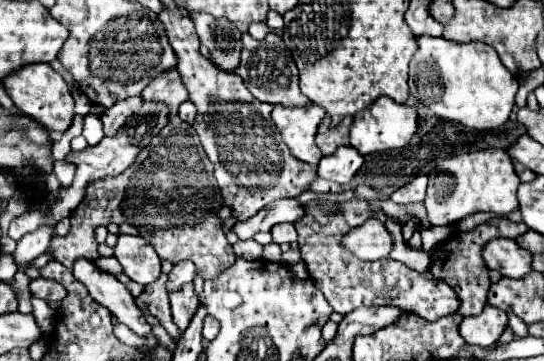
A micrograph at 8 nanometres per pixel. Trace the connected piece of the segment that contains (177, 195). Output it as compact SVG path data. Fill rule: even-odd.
M174 70L152 80L146 90L142 90L142 96L150 102L164 102L168 106L168 124L146 148L138 152L136 162L128 170L118 176L98 180L86 188L84 200L70 216L70 232L64 238L54 236L50 250L66 268L70 268L78 258L96 260L96 228L112 222L128 222L154 246L162 260L170 260L172 264L192 260L198 274L204 280L212 280L234 264L236 254L222 230L224 220L218 216L222 198L212 174L212 162L208 160L192 124L178 116L178 106L188 98L188 92L180 74Z

